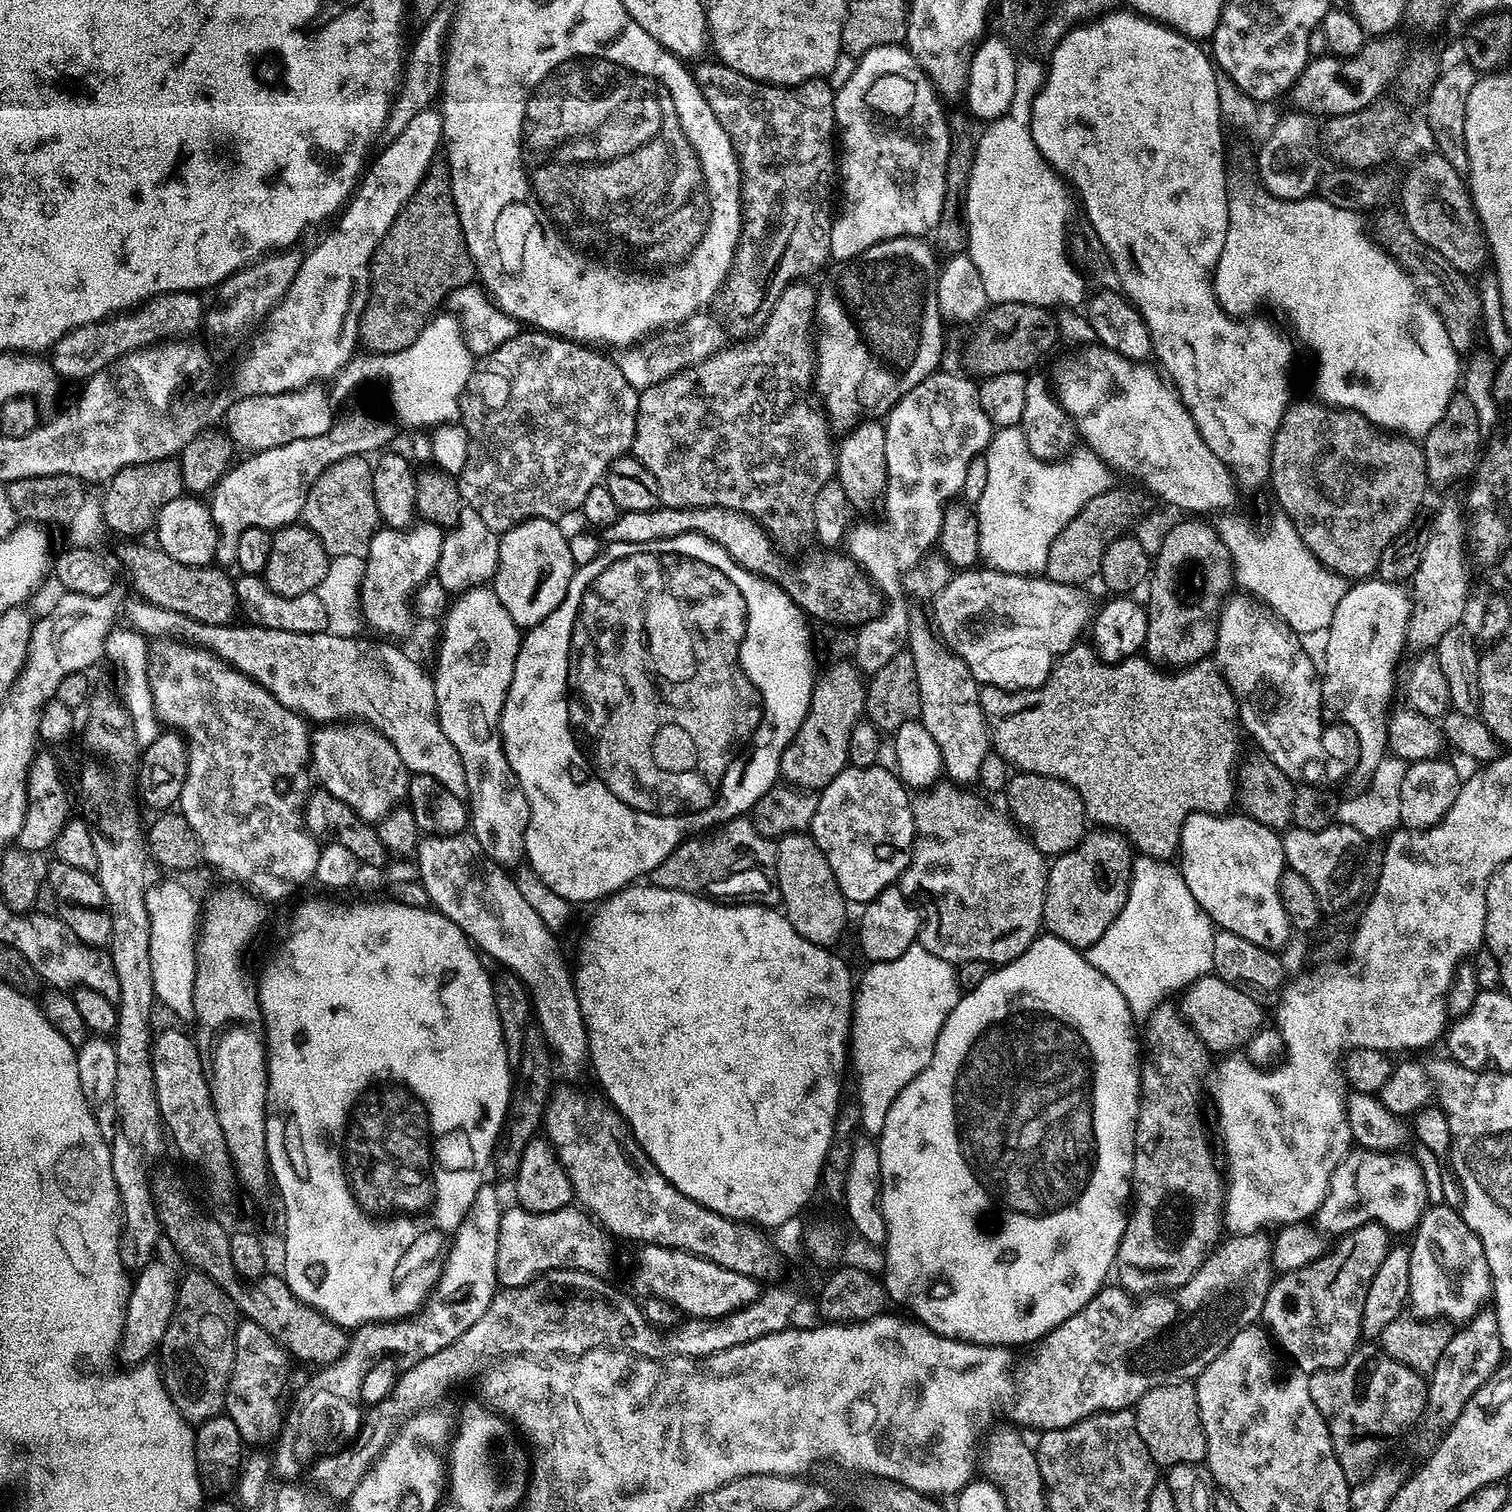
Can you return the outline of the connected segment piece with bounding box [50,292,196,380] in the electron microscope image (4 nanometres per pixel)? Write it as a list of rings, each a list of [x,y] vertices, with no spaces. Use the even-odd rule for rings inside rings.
[[[163,292],[161,296],[154,296],[131,310],[70,330],[50,349],[53,371],[62,378],[84,380],[103,368],[109,368],[118,358],[134,350],[151,348],[169,338],[187,335],[196,316],[192,300],[194,296],[190,292]]]

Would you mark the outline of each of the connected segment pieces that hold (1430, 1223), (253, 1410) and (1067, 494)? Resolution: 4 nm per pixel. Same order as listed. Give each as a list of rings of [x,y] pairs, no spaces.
[[[1429,1207],[1414,1229],[1410,1243],[1410,1290],[1408,1299],[1415,1315],[1467,1322],[1489,1303],[1494,1281],[1482,1242],[1466,1226],[1455,1207]]]
[[[241,1319],[234,1338],[234,1366],[226,1390],[224,1412],[238,1426],[245,1445],[268,1444],[277,1439],[284,1419],[284,1395],[288,1392],[288,1362],[290,1356],[283,1345],[258,1323]]]
[[[998,428],[993,431],[992,440],[983,453],[986,458],[986,490],[982,498],[975,501],[978,518],[978,542],[980,543],[980,560],[985,565],[999,572],[1009,572],[1019,576],[1043,573],[1046,566],[1046,554],[1050,554],[1050,542],[1066,530],[1066,526],[1098,494],[1108,492],[1114,487],[1113,469],[1099,460],[1087,446],[1073,447],[1067,456],[1057,460],[1043,460],[1031,450],[1024,429]]]

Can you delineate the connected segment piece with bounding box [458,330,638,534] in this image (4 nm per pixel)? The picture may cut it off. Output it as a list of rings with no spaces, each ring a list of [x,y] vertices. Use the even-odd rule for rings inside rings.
[[[521,330],[514,338],[510,338],[502,346],[498,346],[498,362],[514,362],[514,370],[516,372],[524,372],[530,376],[532,380],[532,398],[530,398],[530,406],[534,404],[534,422],[526,428],[524,436],[520,436],[516,442],[516,448],[510,448],[508,454],[510,456],[510,476],[486,476],[486,474],[478,474],[478,464],[476,464],[476,450],[474,454],[468,454],[466,458],[466,466],[458,477],[460,481],[460,493],[464,499],[465,505],[474,509],[482,518],[482,522],[486,522],[490,526],[490,530],[494,530],[498,534],[508,532],[513,524],[520,524],[523,520],[555,520],[559,521],[560,516],[564,516],[567,512],[576,512],[582,506],[582,502],[586,502],[586,493],[595,484],[601,483],[605,479],[608,467],[620,456],[627,456],[631,453],[632,443],[634,442],[634,434],[636,433],[636,415],[638,414],[638,392],[628,384],[626,378],[623,377],[619,363],[615,359],[607,360],[600,352],[591,352],[591,347],[585,346],[583,343],[575,340],[569,340],[562,336],[554,336],[539,330]]]

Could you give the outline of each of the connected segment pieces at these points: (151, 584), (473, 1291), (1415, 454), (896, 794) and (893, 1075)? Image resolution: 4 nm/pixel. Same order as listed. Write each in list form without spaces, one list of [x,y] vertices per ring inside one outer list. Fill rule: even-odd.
[[[128,542],[118,554],[121,562],[130,574],[130,578],[137,590],[149,604],[162,606],[163,609],[175,613],[177,616],[188,616],[192,618],[195,623],[206,625],[226,625],[233,623],[236,619],[236,612],[240,610],[240,601],[236,592],[236,583],[233,577],[229,577],[218,566],[202,566],[192,567],[188,563],[178,562],[176,559],[171,558],[168,554],[162,551],[158,546],[150,544],[132,544],[136,542]]]
[[[489,1186],[477,1187],[474,1198],[468,1205],[468,1212],[460,1221],[454,1239],[443,1257],[444,1269],[426,1299],[411,1315],[401,1320],[382,1320],[374,1324],[361,1324],[351,1333],[348,1348],[343,1356],[331,1364],[321,1367],[317,1376],[300,1388],[301,1401],[311,1398],[316,1391],[326,1391],[335,1397],[355,1402],[364,1392],[368,1375],[379,1364],[392,1363],[393,1373],[410,1370],[422,1358],[438,1354],[442,1346],[450,1346],[454,1338],[466,1334],[482,1314],[498,1291],[496,1259],[498,1258],[498,1230],[502,1203],[500,1196]]]
[[[1315,399],[1312,400],[1300,400],[1297,404],[1296,401],[1289,403],[1288,409],[1284,412],[1284,417],[1278,426],[1276,437],[1272,443],[1270,489],[1272,488],[1273,494],[1276,495],[1278,508],[1289,516],[1291,522],[1297,527],[1302,542],[1324,564],[1324,567],[1345,578],[1368,578],[1375,573],[1378,562],[1382,558],[1382,550],[1386,550],[1386,546],[1390,546],[1390,542],[1398,534],[1402,534],[1402,530],[1406,530],[1406,526],[1410,526],[1410,522],[1422,511],[1423,504],[1420,503],[1424,500],[1424,491],[1429,491],[1430,488],[1426,474],[1424,450],[1415,439],[1374,425],[1352,408],[1340,408],[1317,402]]]
[[[880,767],[843,768],[834,782],[827,784],[819,793],[810,829],[812,839],[822,854],[826,854],[826,862],[830,862],[830,870],[834,870],[834,878],[844,899],[857,906],[870,903],[874,897],[882,894],[882,890],[893,887],[899,881],[900,875],[908,868],[912,844],[916,840],[909,789],[895,771],[887,772]]]
[[[919,942],[912,944],[908,948],[906,954],[902,954],[898,958],[894,958],[890,962],[872,962],[867,965],[868,969],[864,972],[864,977],[859,977],[858,987],[854,992],[854,1003],[852,1005],[852,1031],[850,1033],[850,1068],[856,1071],[856,1096],[860,1099],[858,1103],[858,1124],[861,1129],[863,1127],[868,1134],[878,1134],[882,1130],[882,1126],[886,1126],[886,1114],[890,1110],[890,1106],[894,1106],[894,1098],[898,1098],[898,1094],[902,1094],[902,1090],[906,1090],[906,1086],[910,1082],[914,1082],[914,1078],[918,1078],[918,1074],[922,1074],[922,1070],[926,1070],[926,1066],[930,1066],[930,1058],[934,1058],[934,1046],[938,1042],[938,1034],[942,1030],[942,1026],[946,1022],[946,1018],[950,1018],[950,1014],[954,1010],[954,1006],[960,1001],[962,989],[958,979],[958,972],[953,965],[948,964],[942,958],[938,958],[934,954],[930,954]]]

